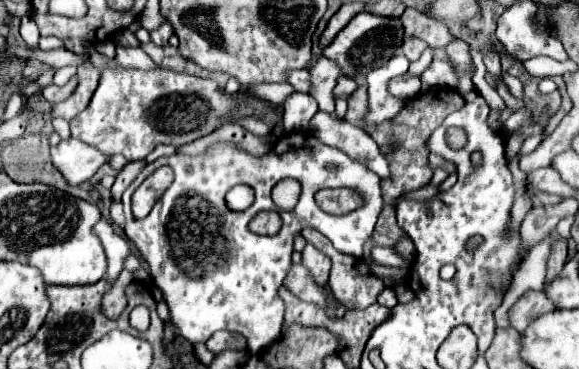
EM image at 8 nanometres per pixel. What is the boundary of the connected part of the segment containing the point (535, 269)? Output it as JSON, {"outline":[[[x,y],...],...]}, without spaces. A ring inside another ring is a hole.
{"outline":[[[556,232],[548,234],[538,246],[534,246],[530,250],[530,254],[524,258],[522,266],[518,268],[518,272],[514,274],[514,282],[512,288],[506,292],[501,306],[495,311],[495,319],[497,328],[508,328],[510,322],[508,320],[508,310],[512,304],[516,302],[518,296],[522,296],[528,290],[544,290],[544,274],[546,274],[546,260],[550,254],[550,242],[554,238],[560,238]]]}

